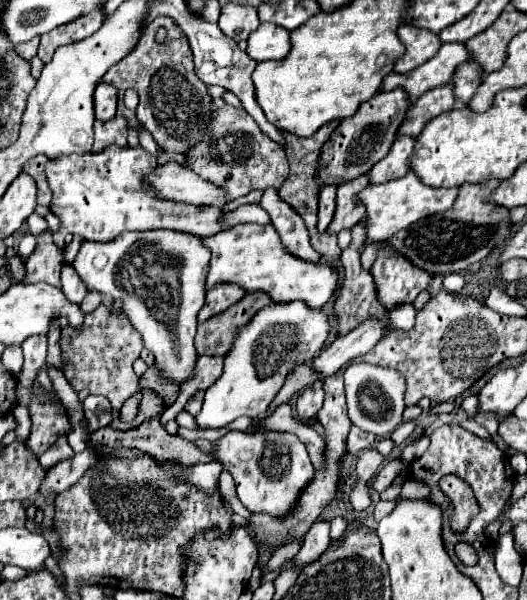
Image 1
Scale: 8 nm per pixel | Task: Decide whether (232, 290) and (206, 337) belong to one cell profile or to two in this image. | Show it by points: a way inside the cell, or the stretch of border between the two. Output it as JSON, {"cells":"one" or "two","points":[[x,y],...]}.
{"cells":"two","points":[[197,324],[205,323],[208,319],[223,313],[232,305],[240,302],[247,294]]}

